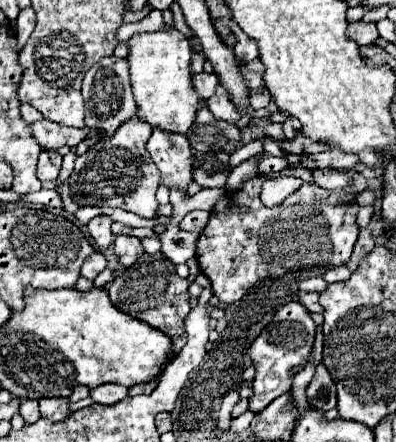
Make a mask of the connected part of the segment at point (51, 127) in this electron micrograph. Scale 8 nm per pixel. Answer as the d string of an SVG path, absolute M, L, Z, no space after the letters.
M39 119L39 121L31 123L31 135L33 135L33 139L37 139L41 149L55 151L63 145L75 147L79 141L83 141L87 137L87 129L65 127L51 119Z

